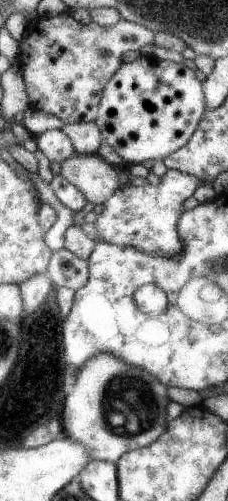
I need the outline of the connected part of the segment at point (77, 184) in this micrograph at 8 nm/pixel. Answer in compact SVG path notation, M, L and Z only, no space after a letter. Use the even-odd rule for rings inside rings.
M96 153L64 160L60 163L60 175L94 205L102 205L118 188L116 170Z

